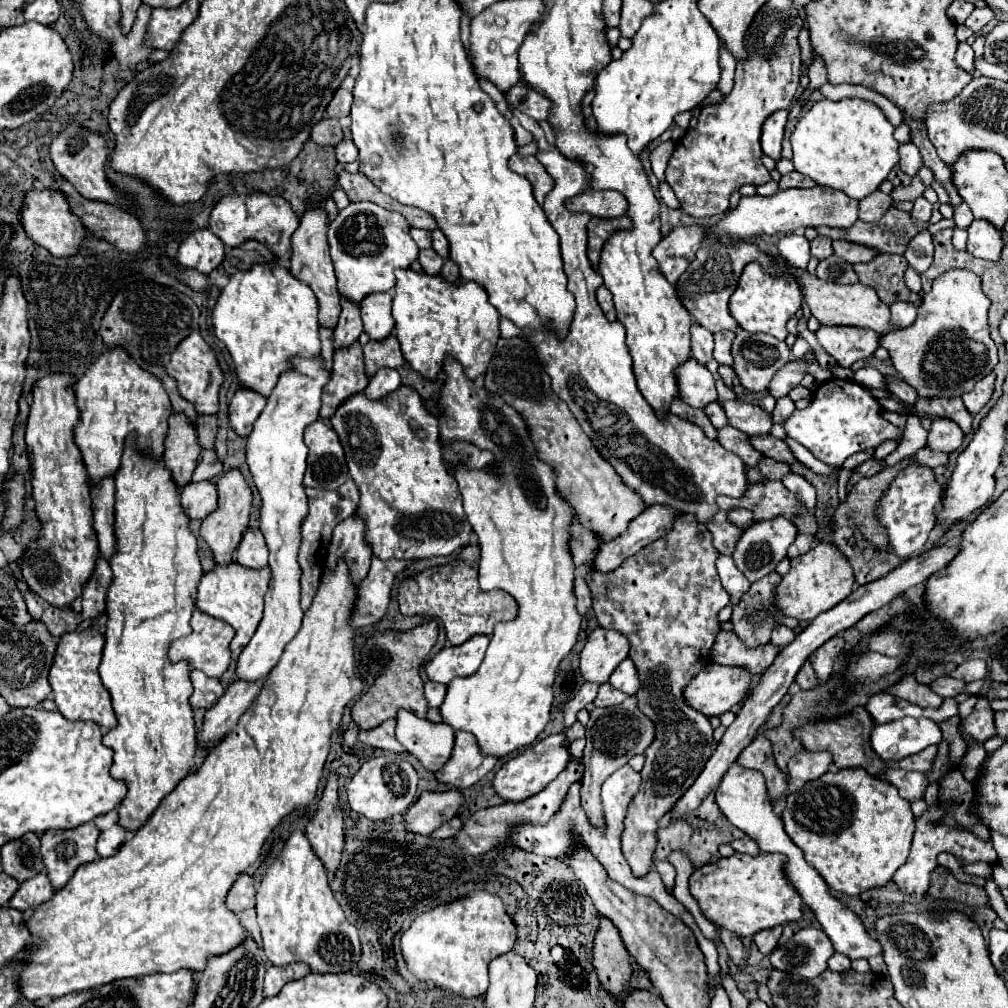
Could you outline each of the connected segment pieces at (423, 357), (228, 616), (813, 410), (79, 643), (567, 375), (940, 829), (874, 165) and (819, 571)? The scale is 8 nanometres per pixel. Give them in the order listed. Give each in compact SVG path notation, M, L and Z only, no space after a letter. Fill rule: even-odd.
M412 269L396 271L394 297L368 295L368 299L360 303L360 315L364 333L372 341L386 339L394 331L396 321L396 337L400 341L404 359L414 371L430 381L436 381L436 377L442 373L446 357L456 359L464 367L464 375L470 381L484 375L500 337L500 315L496 315L496 307L488 303L484 287L478 283L446 283L440 275L414 273Z
M230 563L228 567L214 567L214 571L210 571L208 575L202 577L200 585L198 585L198 595L196 595L196 607L200 611L206 611L212 617L224 619L226 623L230 623L236 629L235 636L230 644L232 651L232 663L228 667L228 671L222 675L222 683L234 683L236 681L236 661L238 655L242 653L242 649L248 645L248 641L252 639L260 619L263 617L264 611L264 593L268 589L268 567L264 571L246 571L246 567L238 567L238 563Z
M830 379L820 383L812 403L806 409L796 409L782 427L788 437L802 443L816 459L832 467L842 467L842 463L868 447L878 447L888 439L900 439L900 429L882 419L882 409L876 399L856 381Z
M94 627L62 635L58 649L56 649L52 669L50 669L50 685L54 691L54 703L66 719L70 719L70 721L94 721L102 729L108 731L108 729L116 727L118 719L116 719L116 713L112 709L110 693L102 685L100 675L98 675L102 649L104 649L104 637Z
M516 109L512 111L520 125L534 135L538 145L536 159L556 181L554 189L546 195L542 209L560 235L568 291L576 297L576 313L566 339L558 339L550 329L530 333L530 341L536 347L544 371L552 379L552 391L570 407L600 455L614 467L620 479L644 499L646 505L672 505L682 513L694 513L698 521L704 523L708 515L716 513L718 495L738 497L744 493L746 465L718 441L708 439L696 425L686 423L672 413L668 413L666 419L660 419L640 395L626 349L624 327L620 321L610 323L596 301L596 289L602 285L602 277L590 267L586 257L586 225L592 217L584 213L568 213L564 207L566 199L588 189L588 173L580 163L564 159L554 145L546 143L536 119L528 119Z
M936 805L936 807L928 807L920 817L914 817L914 823L916 823L916 831L914 831L914 841L912 841L912 849L910 849L910 855L908 855L908 861L904 867L900 867L896 871L896 875L892 877L892 881L896 883L898 891L912 897L912 899L906 899L908 903L918 903L922 901L922 897L926 895L928 887L930 887L930 873L940 865L938 863L938 853L952 853L960 865L966 865L966 863L976 863L976 861L984 861L984 863L998 863L998 853L994 851L992 843L990 841L984 841L984 839L978 839L972 831L968 829L958 829L958 827L944 827L942 825L942 819L944 815L948 813L946 807L942 805ZM932 823L938 823L938 827L934 827Z
M822 99L814 103L798 121L790 143L794 151L794 169L798 173L808 175L822 187L840 189L858 201L874 193L900 159L894 125L878 105L862 99Z
M818 543L808 553L790 559L790 571L782 577L782 583L776 587L776 607L786 617L794 617L798 621L812 621L822 611L828 611L842 599L846 599L852 593L852 585L854 579L852 579L852 567L848 567L848 559L844 559L844 555L840 555L840 551L836 551L832 543Z

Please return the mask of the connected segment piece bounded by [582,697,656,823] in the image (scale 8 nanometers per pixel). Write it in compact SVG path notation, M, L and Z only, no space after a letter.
M628 697L624 703L606 709L594 709L590 713L590 721L586 725L586 747L584 747L584 777L582 777L582 807L592 819L592 823L600 823L600 787L604 779L608 779L616 769L626 765L634 755L644 753L656 737L654 723L646 717L634 697Z

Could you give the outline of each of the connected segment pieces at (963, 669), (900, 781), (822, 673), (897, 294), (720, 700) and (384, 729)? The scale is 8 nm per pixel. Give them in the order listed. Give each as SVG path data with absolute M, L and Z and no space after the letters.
M974 659L974 661L966 661L962 665L958 665L950 677L954 679L960 679L964 683L970 683L970 681L976 681L976 679L984 679L986 675L986 663L980 661L980 659Z
M888 767L884 777L886 777L886 781L890 781L898 789L900 797L904 797L908 801L916 801L916 799L924 797L924 789L926 789L928 781L922 773L910 773L900 767L896 767L896 769Z
M836 635L828 643L824 643L824 647L818 647L812 653L810 663L812 663L812 667L816 671L816 677L820 681L830 681L832 671L834 671L834 661L842 653L842 649L844 649L844 639L840 635Z
M880 253L870 263L854 265L854 271L860 277L862 285L870 285L876 289L882 303L892 305L896 301L906 301L912 305L920 305L922 297L918 293L912 293L904 283L906 267L908 261L904 255Z
M708 663L684 687L684 701L692 709L714 717L738 705L746 697L748 685L748 671L740 667L720 667L718 663Z
M388 719L384 721L382 725L370 729L370 731L362 731L358 733L358 739L364 743L364 745L370 745L370 747L378 747L382 751L390 751L390 753L400 753L400 755L406 755L404 747L400 747L400 743L396 741L394 737L394 725L396 721L394 719Z

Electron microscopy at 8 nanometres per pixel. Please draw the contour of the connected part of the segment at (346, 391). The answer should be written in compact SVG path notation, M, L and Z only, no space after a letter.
M356 341L352 347L336 351L330 381L322 389L320 419L330 419L346 399L362 393L366 385L368 377L364 375L362 345Z

